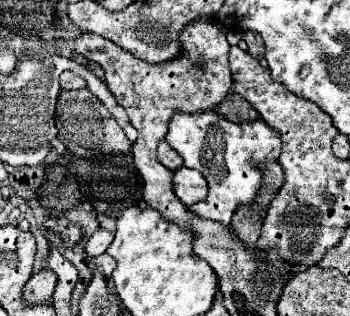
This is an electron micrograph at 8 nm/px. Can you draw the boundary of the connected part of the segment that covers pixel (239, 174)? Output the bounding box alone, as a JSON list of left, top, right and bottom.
[165,109,281,227]

